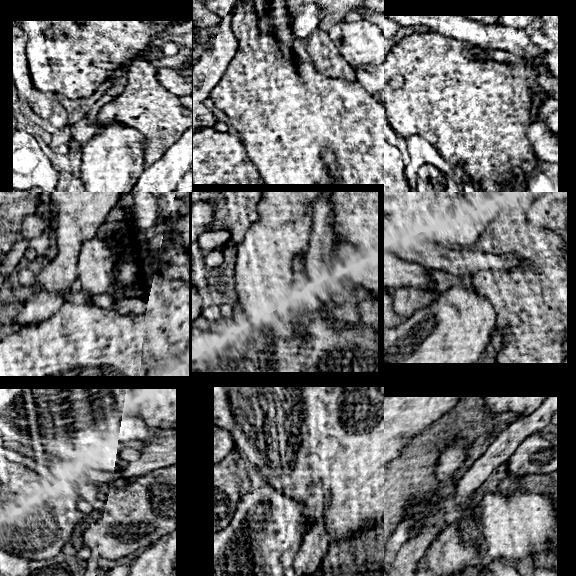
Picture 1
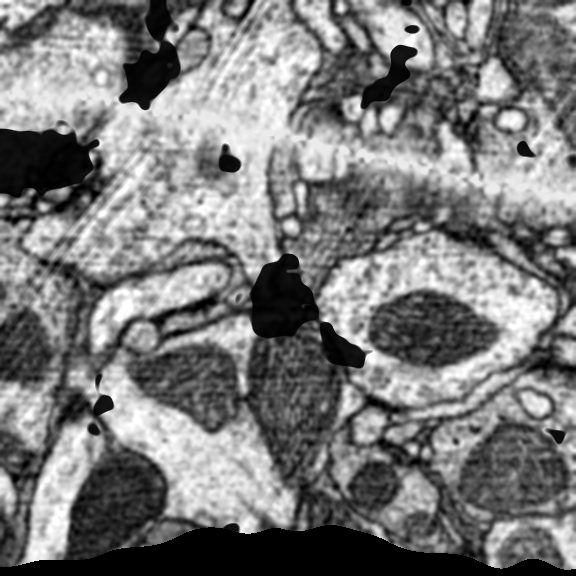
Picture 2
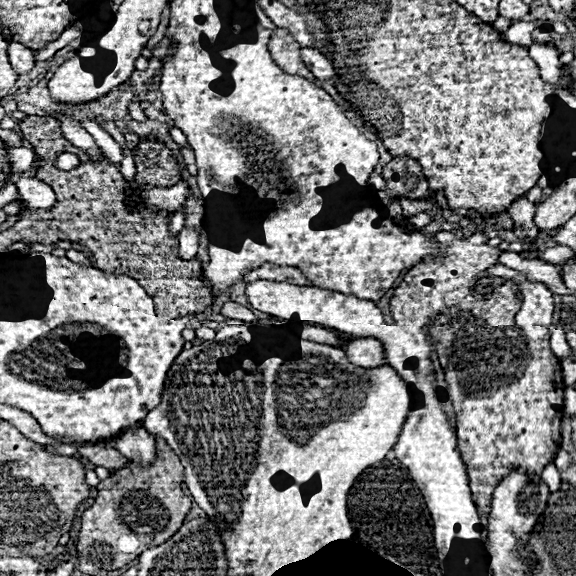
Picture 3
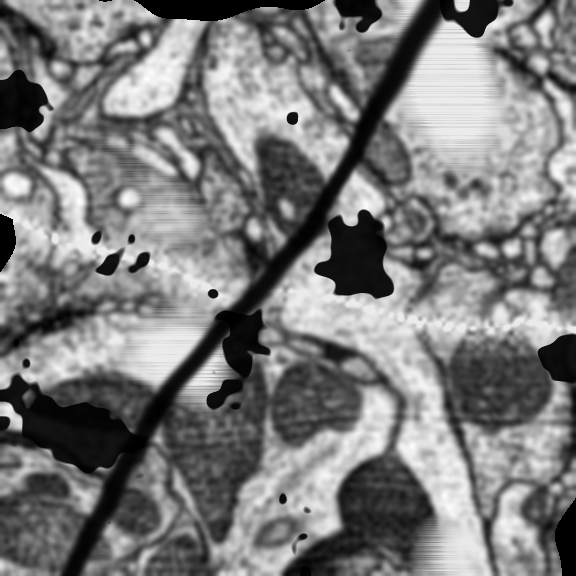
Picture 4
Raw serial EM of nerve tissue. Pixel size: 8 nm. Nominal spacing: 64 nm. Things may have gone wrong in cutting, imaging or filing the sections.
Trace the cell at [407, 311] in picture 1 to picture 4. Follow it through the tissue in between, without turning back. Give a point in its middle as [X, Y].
[354, 365]

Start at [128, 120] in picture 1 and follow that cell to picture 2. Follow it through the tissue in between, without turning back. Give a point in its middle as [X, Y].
[359, 38]

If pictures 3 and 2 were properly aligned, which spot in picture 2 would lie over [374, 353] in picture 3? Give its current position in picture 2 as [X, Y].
[133, 342]

